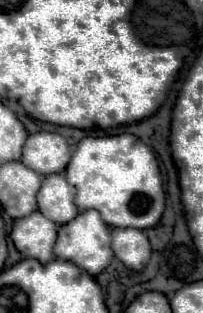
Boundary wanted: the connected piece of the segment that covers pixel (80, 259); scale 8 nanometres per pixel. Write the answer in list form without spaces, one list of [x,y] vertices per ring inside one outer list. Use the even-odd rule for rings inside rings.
[[[96,209],[82,211],[76,215],[76,219],[72,219],[70,223],[66,223],[58,229],[54,253],[58,259],[68,259],[68,261],[76,263],[80,269],[88,271],[90,275],[98,275],[100,271],[104,271],[108,267],[108,263],[114,257],[112,247],[110,247],[110,227],[102,221],[102,217]]]

